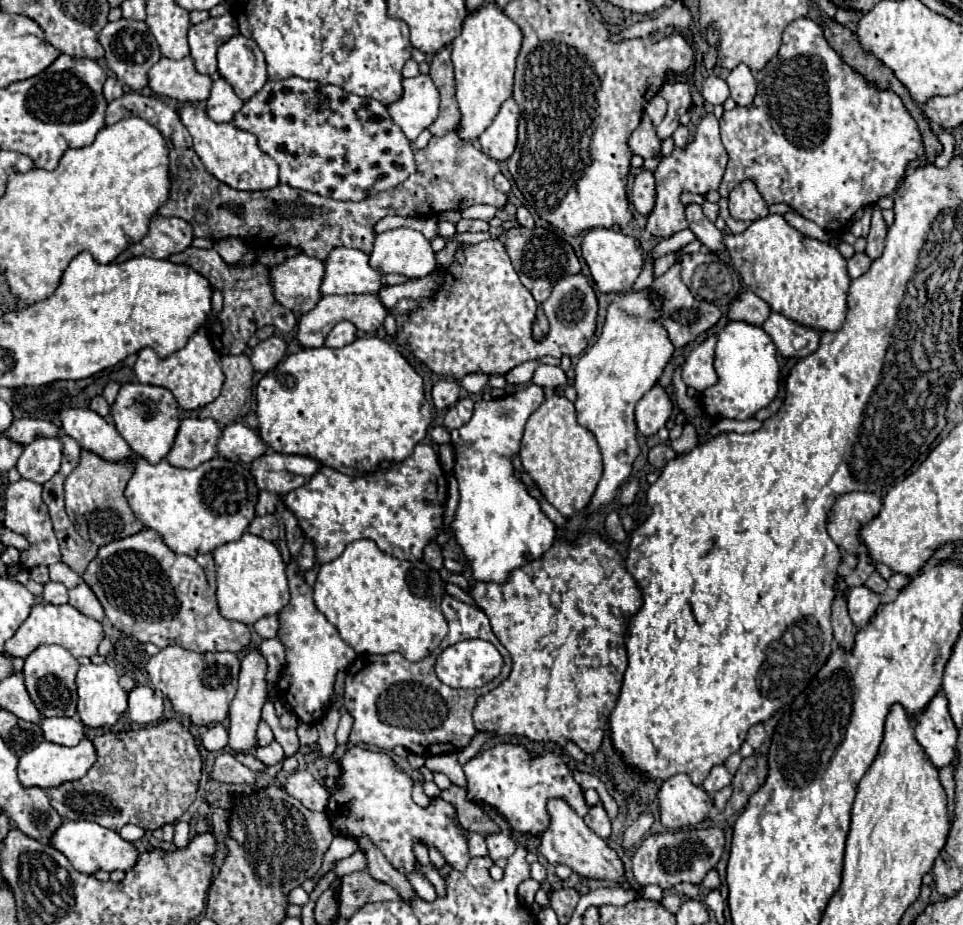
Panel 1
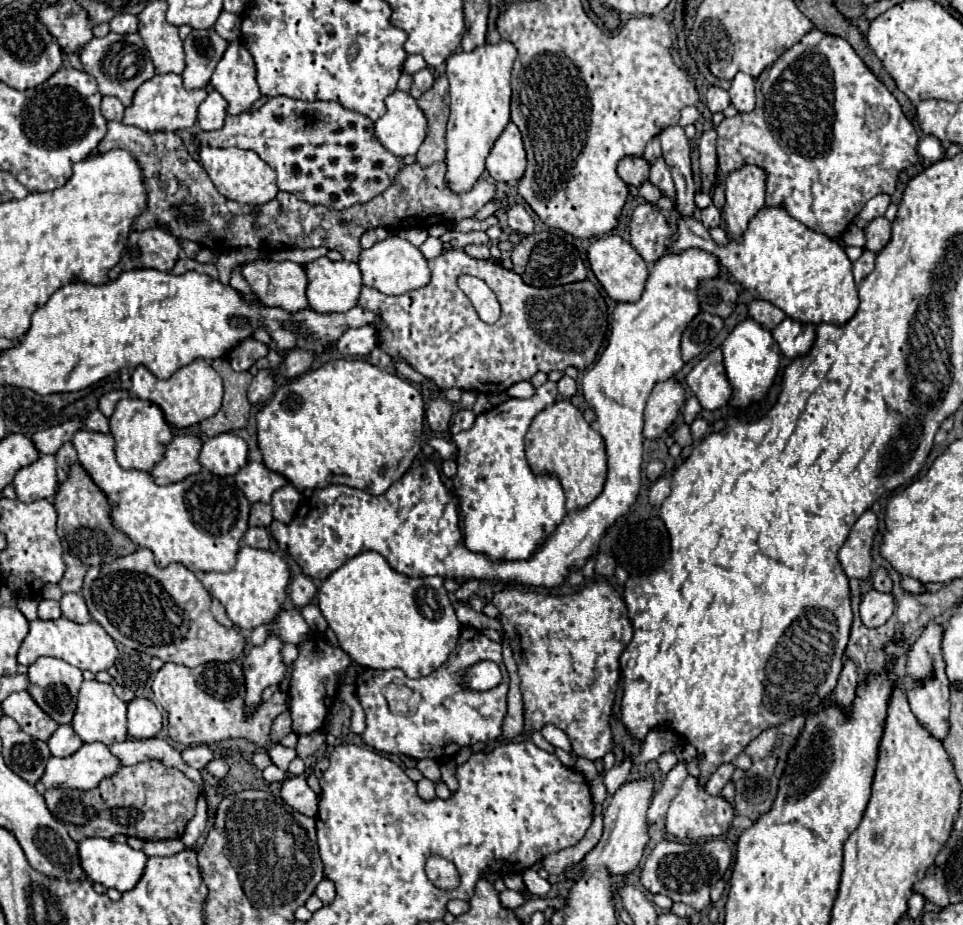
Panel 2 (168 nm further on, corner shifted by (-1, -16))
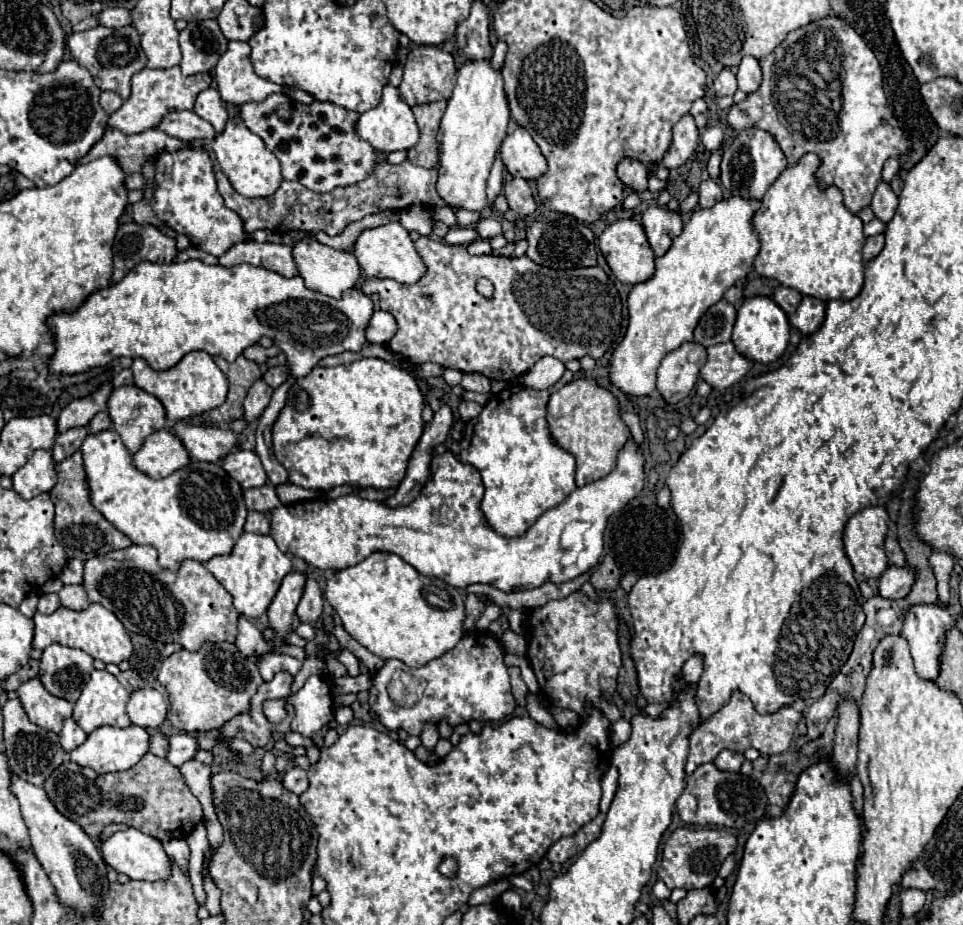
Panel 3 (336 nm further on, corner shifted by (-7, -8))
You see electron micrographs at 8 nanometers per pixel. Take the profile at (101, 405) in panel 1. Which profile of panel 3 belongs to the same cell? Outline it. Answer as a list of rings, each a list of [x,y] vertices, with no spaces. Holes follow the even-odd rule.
[[[98,412],[98,414],[90,420],[90,424],[88,424],[88,432],[90,432],[90,434],[98,434],[98,432],[102,432],[102,430],[108,430],[110,426],[112,426],[112,420],[110,420],[108,412]]]

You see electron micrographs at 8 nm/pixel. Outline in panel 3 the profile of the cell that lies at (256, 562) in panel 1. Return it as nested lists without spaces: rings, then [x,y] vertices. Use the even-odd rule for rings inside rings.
[[[244,532],[238,538],[238,542],[234,544],[230,554],[214,556],[204,566],[232,594],[236,610],[242,616],[248,616],[248,618],[258,618],[258,616],[262,616],[268,610],[274,594],[280,588],[282,578],[292,570],[290,558],[284,552],[280,552],[280,548],[276,546],[272,536],[248,534],[248,532]]]

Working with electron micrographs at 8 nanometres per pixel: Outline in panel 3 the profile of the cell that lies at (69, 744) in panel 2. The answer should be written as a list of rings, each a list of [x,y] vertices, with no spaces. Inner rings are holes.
[[[68,718],[66,722],[64,722],[64,728],[62,728],[62,732],[60,732],[60,744],[62,744],[62,748],[66,750],[66,752],[72,752],[74,748],[78,748],[80,744],[84,744],[86,742],[86,732],[72,720],[72,718]]]

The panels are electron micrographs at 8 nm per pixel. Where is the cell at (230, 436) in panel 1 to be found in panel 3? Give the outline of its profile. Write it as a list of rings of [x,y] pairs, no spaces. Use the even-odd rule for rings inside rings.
[[[176,422],[168,428],[168,432],[172,432],[182,442],[192,460],[218,462],[222,456],[236,448],[236,434],[218,426],[194,426]]]

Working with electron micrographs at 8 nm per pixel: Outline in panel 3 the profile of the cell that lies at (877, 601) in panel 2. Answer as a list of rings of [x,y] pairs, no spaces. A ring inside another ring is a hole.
[[[888,566],[886,572],[880,576],[880,586],[878,586],[878,594],[882,598],[890,598],[890,600],[900,600],[906,598],[908,592],[912,590],[912,584],[916,582],[918,570],[914,570],[912,566]]]

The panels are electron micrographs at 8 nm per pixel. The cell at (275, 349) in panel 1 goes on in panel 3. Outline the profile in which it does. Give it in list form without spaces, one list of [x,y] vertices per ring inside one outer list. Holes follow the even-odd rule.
[[[256,380],[250,386],[246,400],[244,400],[244,420],[246,422],[256,420],[264,412],[264,408],[268,406],[270,396],[272,396],[272,388],[264,380]]]

